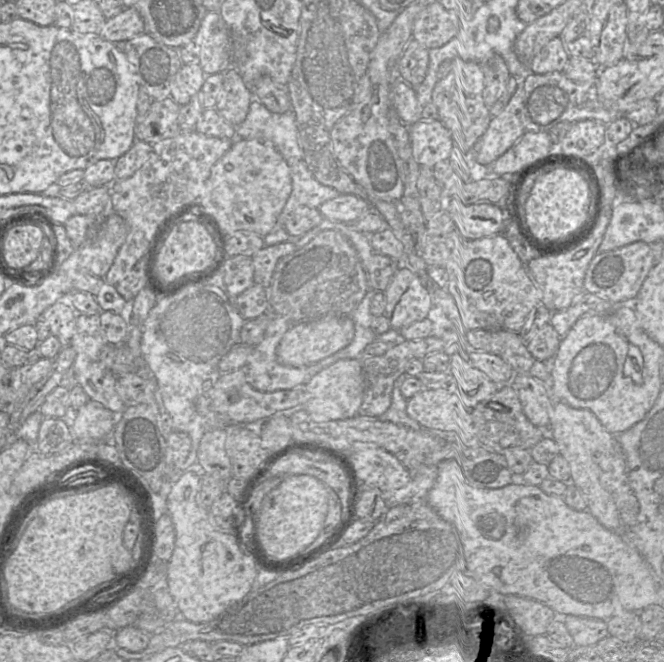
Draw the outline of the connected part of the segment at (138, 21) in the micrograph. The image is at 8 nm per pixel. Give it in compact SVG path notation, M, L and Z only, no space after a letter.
M127 7L121 13L107 19L99 35L110 42L125 42L144 33L144 22L139 12Z

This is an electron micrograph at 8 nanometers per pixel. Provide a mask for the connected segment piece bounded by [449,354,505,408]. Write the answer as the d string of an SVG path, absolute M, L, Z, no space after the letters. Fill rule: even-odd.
M459 354L450 356L449 372L455 377L457 382L457 393L466 408L475 407L478 403L497 392L501 386L505 384L498 384L482 372L474 367L469 361L463 359Z

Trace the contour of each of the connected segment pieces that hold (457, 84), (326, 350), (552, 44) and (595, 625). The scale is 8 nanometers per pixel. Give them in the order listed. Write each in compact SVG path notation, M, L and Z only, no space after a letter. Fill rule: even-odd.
M455 57L451 60L451 69L446 76L440 78L432 92L431 102L437 106L439 120L450 131L454 144L464 152L470 151L486 132L491 119L490 113L484 99L484 74L477 62L466 61L460 57Z
M349 315L322 317L310 322L292 323L277 347L278 360L290 367L305 367L331 356L348 346L355 335Z
M555 37L545 44L529 63L525 64L528 64L533 73L563 72L570 56L561 38Z
M556 615L556 621L564 623L575 646L595 646L609 635L607 622L601 619Z

